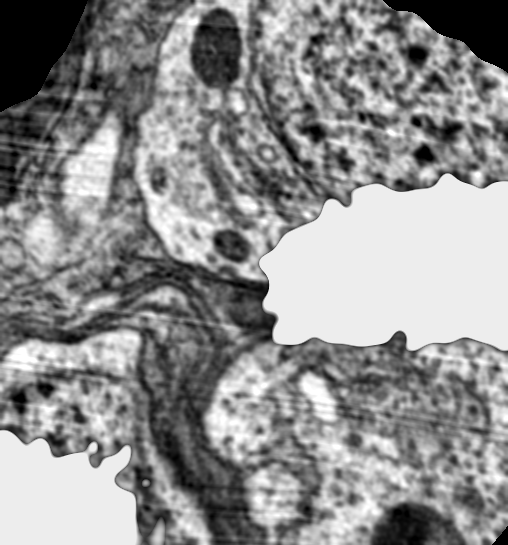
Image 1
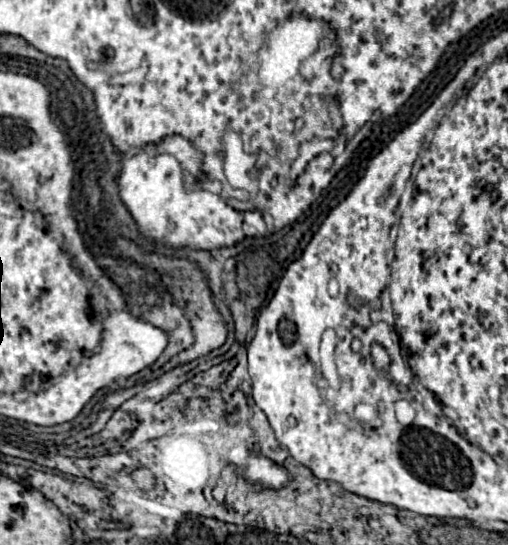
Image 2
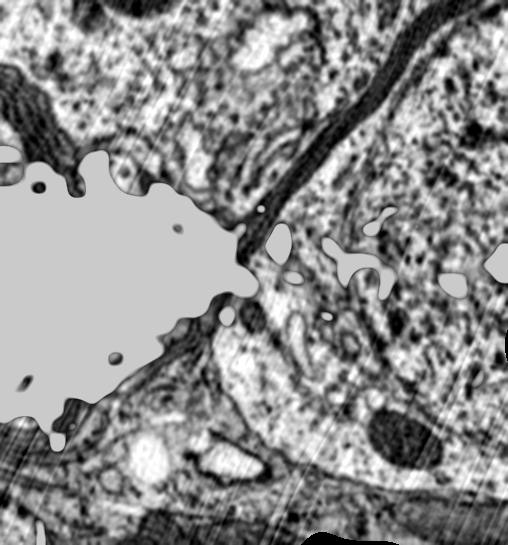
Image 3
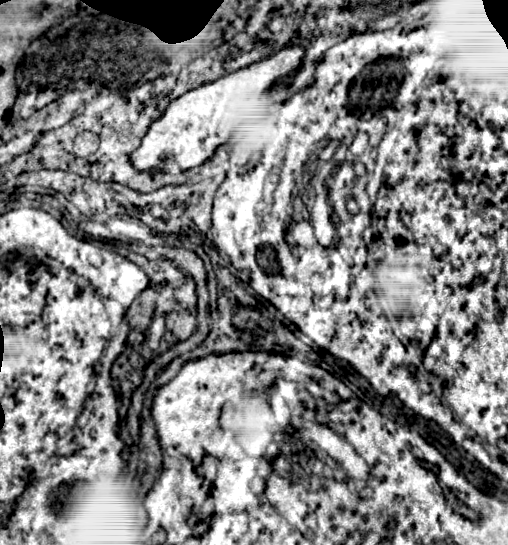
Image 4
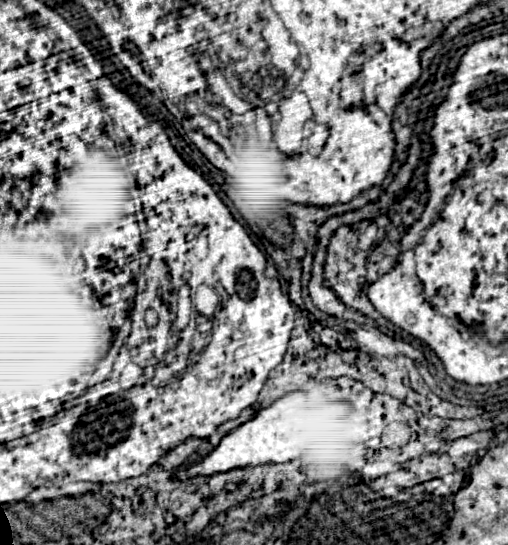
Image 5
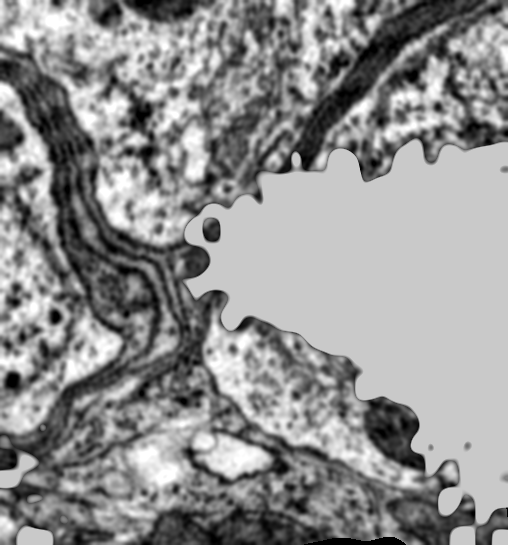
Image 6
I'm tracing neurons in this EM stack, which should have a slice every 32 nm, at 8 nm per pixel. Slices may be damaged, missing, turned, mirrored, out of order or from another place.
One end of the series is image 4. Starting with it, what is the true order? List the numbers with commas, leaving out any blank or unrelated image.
4, 5, 1, 6, 3, 2

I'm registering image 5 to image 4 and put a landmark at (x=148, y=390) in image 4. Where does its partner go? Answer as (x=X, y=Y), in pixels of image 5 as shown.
(x=388, y=180)

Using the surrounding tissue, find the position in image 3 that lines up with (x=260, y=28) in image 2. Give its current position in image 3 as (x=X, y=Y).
(x=227, y=15)

